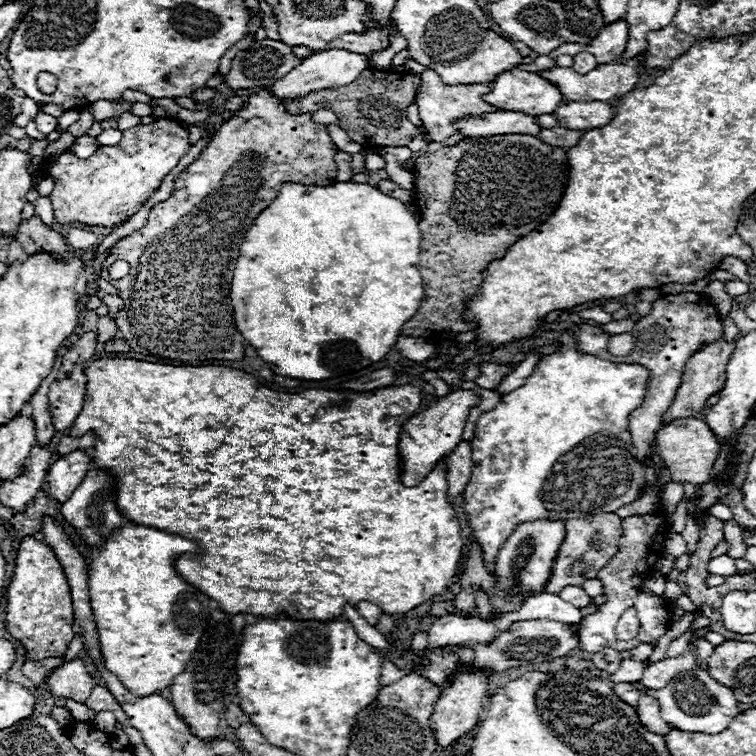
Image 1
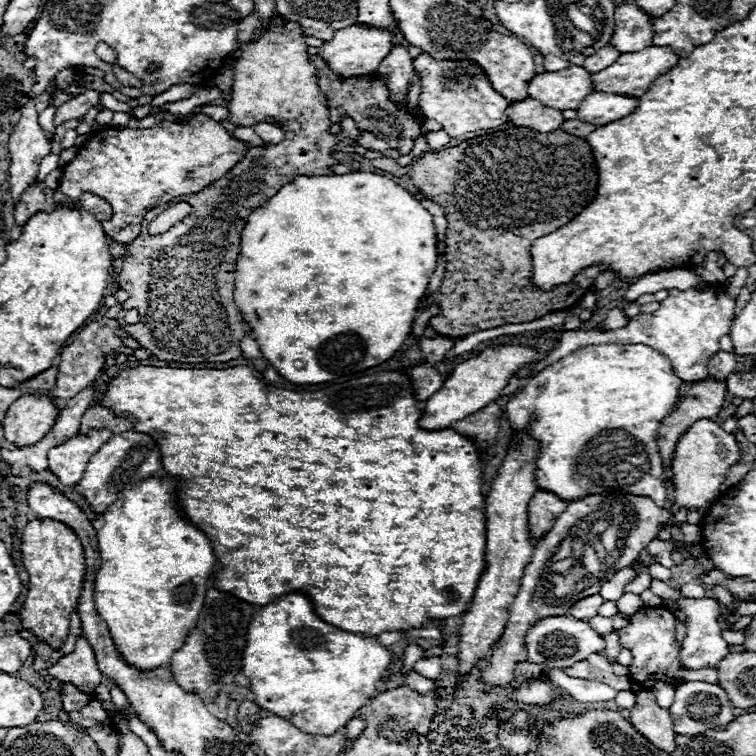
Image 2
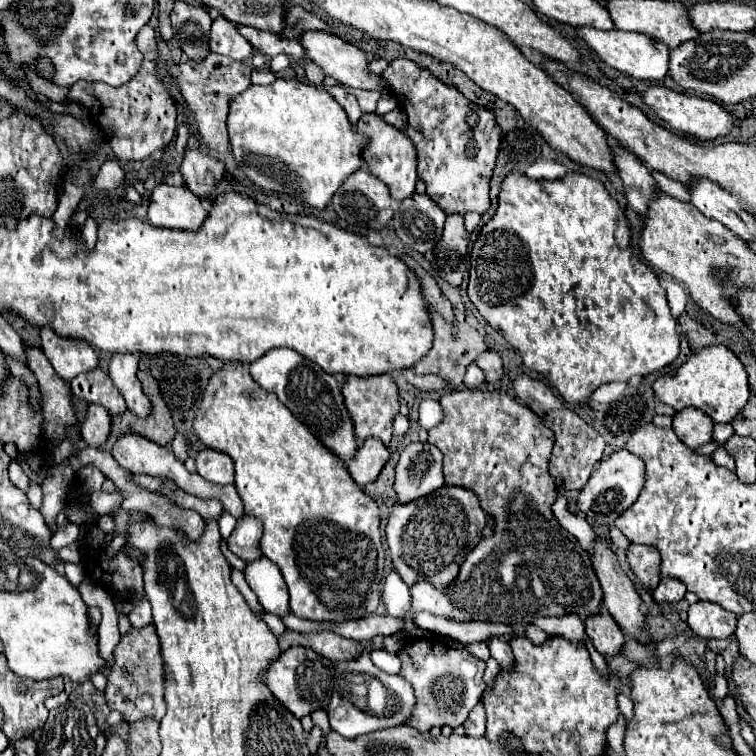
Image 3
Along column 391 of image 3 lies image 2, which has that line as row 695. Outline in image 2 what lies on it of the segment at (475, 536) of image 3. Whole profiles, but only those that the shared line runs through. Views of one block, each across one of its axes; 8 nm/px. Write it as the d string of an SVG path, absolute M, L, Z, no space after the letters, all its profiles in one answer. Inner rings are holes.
M526 680L522 682L522 686L514 692L512 700L524 702L524 704L538 704L538 706L546 706L556 698L556 688L552 688L552 684L548 680Z

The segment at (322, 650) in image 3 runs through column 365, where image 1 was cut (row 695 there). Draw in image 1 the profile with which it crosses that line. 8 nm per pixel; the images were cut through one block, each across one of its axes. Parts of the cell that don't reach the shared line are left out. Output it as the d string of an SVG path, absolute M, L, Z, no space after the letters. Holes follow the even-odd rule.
M642 694L638 700L638 706L636 706L636 712L638 712L644 728L648 728L652 732L660 732L662 736L666 736L670 732L670 724L664 722L660 716L660 704L656 698Z

